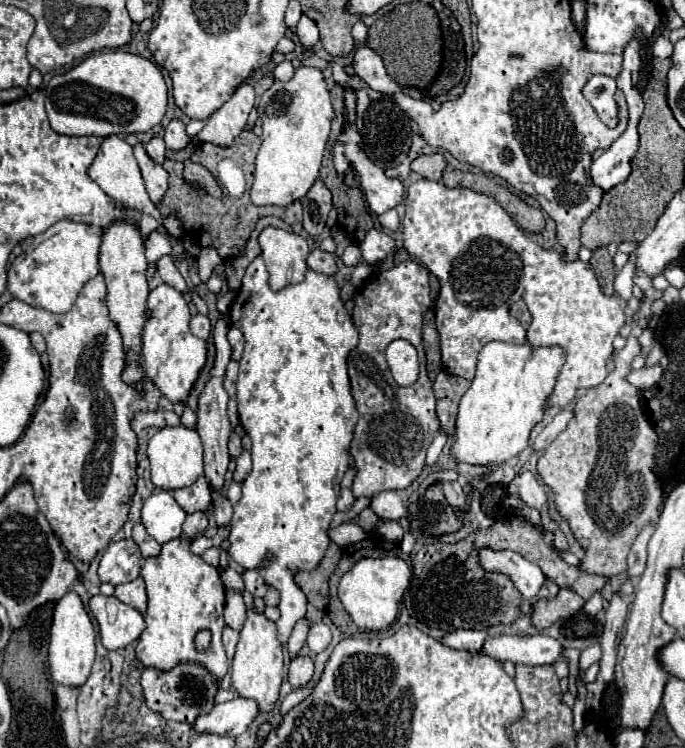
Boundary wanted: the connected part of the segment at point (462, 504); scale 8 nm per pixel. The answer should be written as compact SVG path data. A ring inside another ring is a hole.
M445 482L445 484L441 484L441 490L443 490L447 502L449 502L453 508L459 508L459 510L463 510L463 512L467 510L469 500L467 500L467 494L463 492L463 488L461 488L459 482Z

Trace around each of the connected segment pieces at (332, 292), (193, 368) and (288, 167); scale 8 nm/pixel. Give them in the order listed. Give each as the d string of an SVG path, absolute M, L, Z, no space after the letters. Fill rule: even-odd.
M257 256L247 266L239 294L229 308L231 324L245 334L245 350L239 360L237 402L241 424L253 442L253 468L241 484L243 496L235 504L227 552L243 568L259 568L267 552L275 554L275 562L261 568L261 576L281 594L277 606L281 610L277 638L281 644L287 644L295 622L307 614L307 598L295 584L295 574L299 570L313 570L321 562L331 542L327 530L337 512L335 502L341 492L339 484L349 468L349 444L359 412L351 396L347 356L357 346L359 332L339 298L339 286L333 276L307 270L303 282L285 286L279 292L269 288L267 278L265 262Z
M167 284L157 286L149 294L147 306L151 310L151 320L145 322L141 340L141 360L145 374L159 386L161 394L169 402L185 404L193 384L199 378L199 372L207 362L207 340L201 340L189 332L189 306L183 294L177 292L175 288Z
M301 66L291 80L277 80L261 96L257 110L263 120L263 142L255 162L251 202L255 206L289 206L291 202L301 200L319 178L325 144L329 140L333 106L321 70Z

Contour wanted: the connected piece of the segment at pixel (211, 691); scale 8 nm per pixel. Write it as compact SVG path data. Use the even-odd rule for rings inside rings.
M179 664L169 672L157 668L145 668L141 674L141 688L147 708L161 714L167 720L193 724L199 714L205 714L213 708L213 696L217 692L215 678L201 664Z

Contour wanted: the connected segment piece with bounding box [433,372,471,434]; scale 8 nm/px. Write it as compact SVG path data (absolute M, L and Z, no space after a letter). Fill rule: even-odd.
M439 372L433 382L433 392L437 398L437 416L447 434L453 434L453 430L455 430L459 398L467 392L469 384L471 384L469 380L451 376L447 372Z

